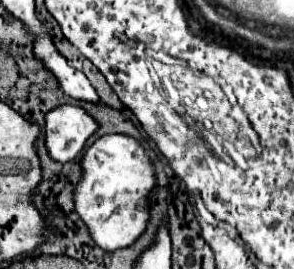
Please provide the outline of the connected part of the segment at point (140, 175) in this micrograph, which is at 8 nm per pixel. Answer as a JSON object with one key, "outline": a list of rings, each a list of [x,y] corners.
{"outline":[[[108,134],[98,138],[80,158],[80,180],[72,190],[74,210],[88,228],[90,238],[104,252],[114,252],[130,246],[146,228],[148,222],[148,194],[154,188],[154,168],[144,152],[144,148],[126,134]]]}

